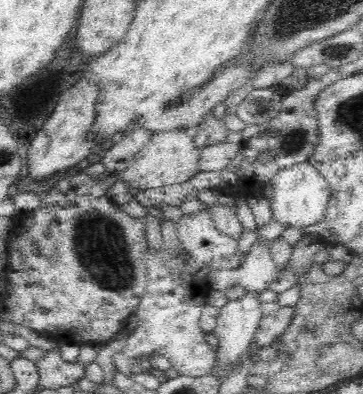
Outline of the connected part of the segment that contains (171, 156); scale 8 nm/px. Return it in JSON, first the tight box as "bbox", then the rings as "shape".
{"bbox":[122,128,199,191],"shape":[[[192,128],[154,131],[150,140],[136,153],[130,166],[122,171],[123,180],[130,189],[141,191],[190,180],[199,167],[199,152],[193,139],[194,130]]]}

